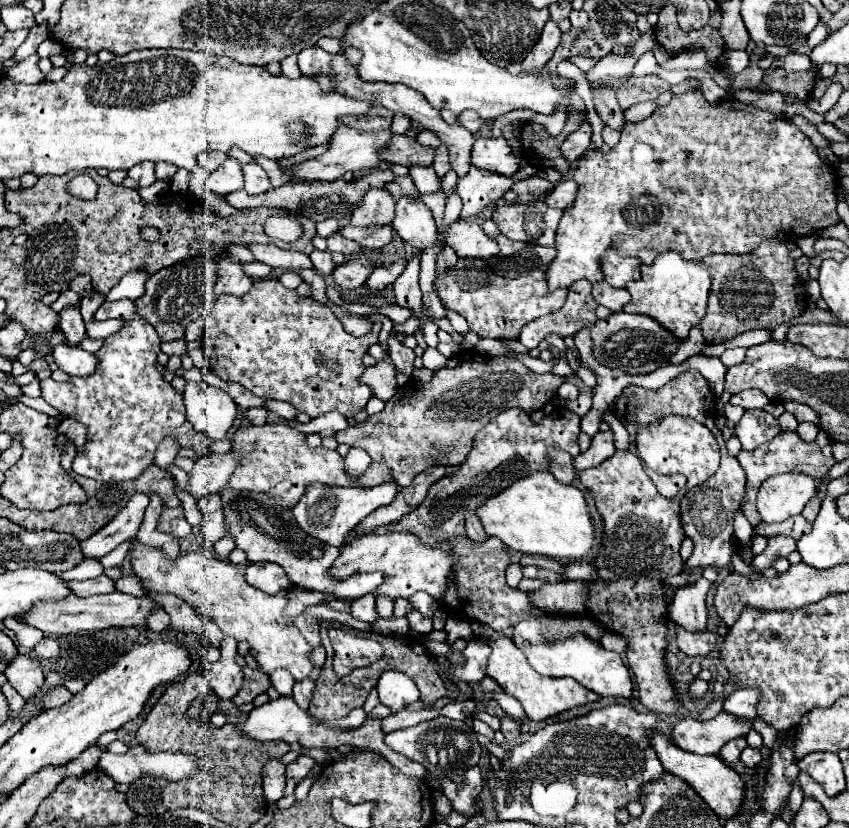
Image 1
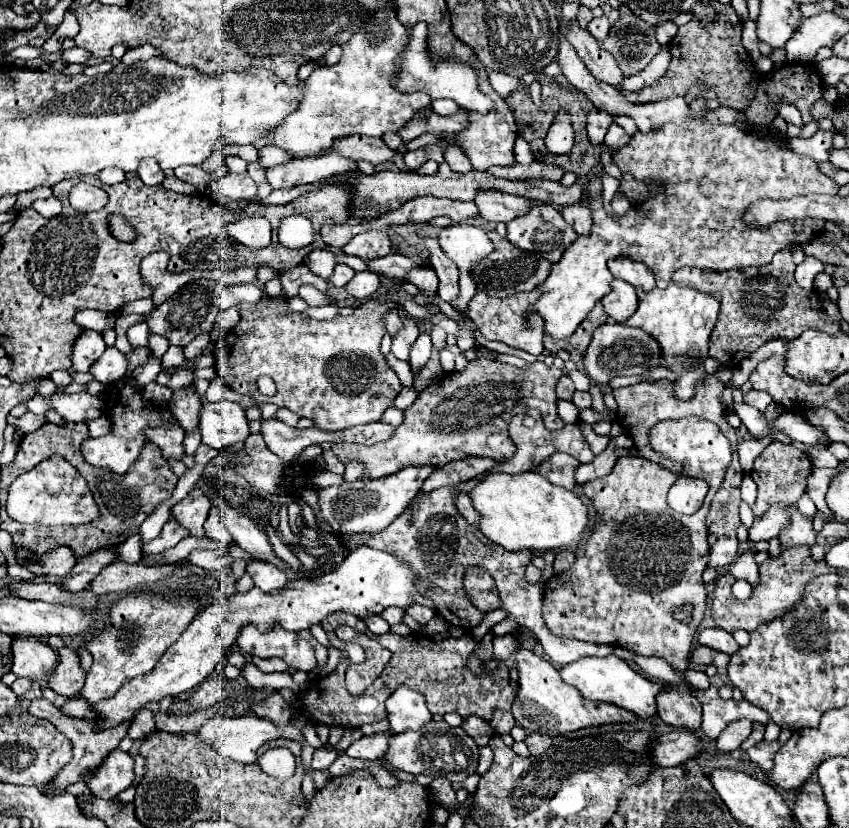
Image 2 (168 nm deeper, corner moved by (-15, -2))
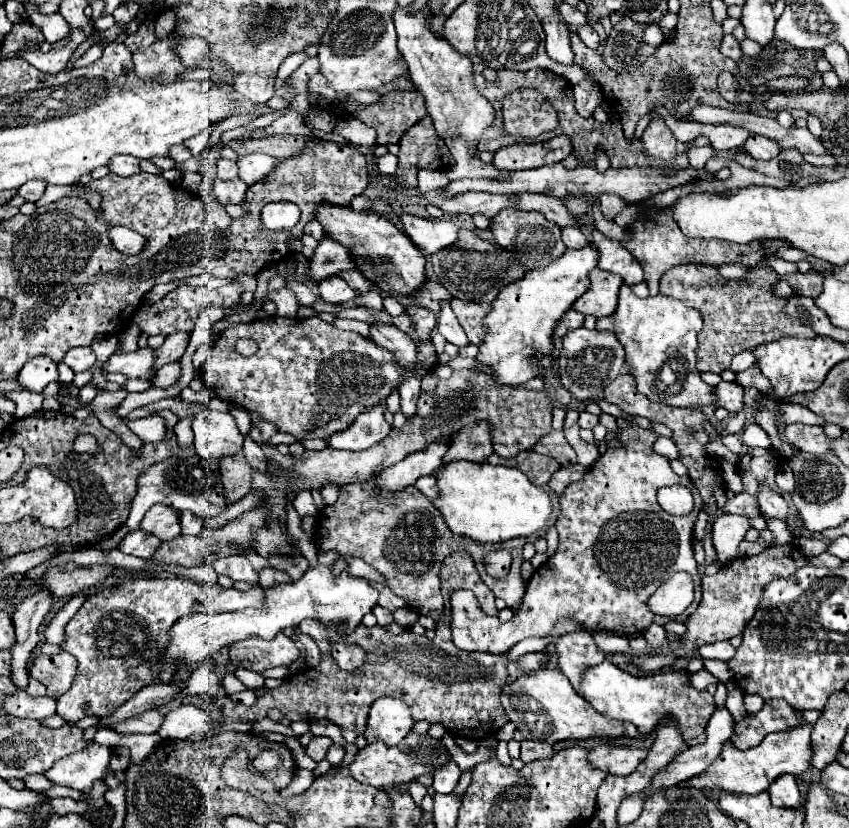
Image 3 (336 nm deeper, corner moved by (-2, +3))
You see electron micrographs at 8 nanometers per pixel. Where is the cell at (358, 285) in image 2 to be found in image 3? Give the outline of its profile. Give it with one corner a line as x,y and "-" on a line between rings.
338,275
334,277
326,277
324,281
318,283
318,295
326,301
326,303
346,303
350,299
354,299
356,291
350,291
348,283
342,281

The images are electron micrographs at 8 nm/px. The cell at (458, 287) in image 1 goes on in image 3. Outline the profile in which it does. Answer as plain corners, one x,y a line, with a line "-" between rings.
460,299
452,301
452,309
458,317
460,327
466,331
468,341
478,345
484,339
484,327
482,327
482,319
488,315
490,311
490,303
464,303

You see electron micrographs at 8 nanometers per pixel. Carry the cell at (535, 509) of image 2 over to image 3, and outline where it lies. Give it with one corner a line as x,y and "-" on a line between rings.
452,461
436,473
438,497
434,507
442,513
450,531
480,543
498,543
514,537
532,537
548,527
552,501
548,491
536,487
526,475
512,467

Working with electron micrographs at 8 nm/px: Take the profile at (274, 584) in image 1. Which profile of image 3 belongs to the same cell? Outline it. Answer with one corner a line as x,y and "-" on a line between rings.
232,555
232,557
222,557
216,559
212,563
212,569
218,575
228,575
234,581
250,581
250,583
258,583
258,573
252,569
252,565
248,563
246,557
242,555

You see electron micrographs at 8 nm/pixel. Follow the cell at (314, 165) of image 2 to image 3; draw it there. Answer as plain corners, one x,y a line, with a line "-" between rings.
240,155
238,157
238,177
250,187
258,179
264,179
266,173
274,169
274,163
278,163
270,155

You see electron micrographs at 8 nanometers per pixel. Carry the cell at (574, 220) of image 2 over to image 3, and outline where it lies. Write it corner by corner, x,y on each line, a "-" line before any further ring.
564,227
562,229
562,241
568,249
582,249
588,243
588,239
584,237
584,233
578,227

